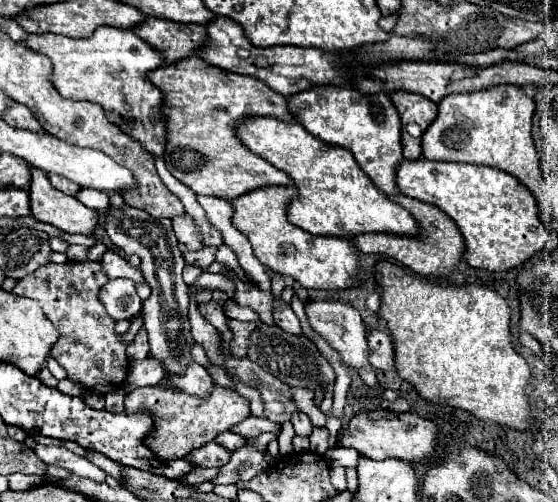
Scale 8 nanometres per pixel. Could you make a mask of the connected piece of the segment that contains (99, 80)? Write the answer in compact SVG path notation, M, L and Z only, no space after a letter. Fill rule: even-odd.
M102 25L92 37L70 39L64 35L28 35L22 41L24 47L46 55L52 61L52 85L66 99L98 103L106 119L118 125L126 135L140 141L152 155L164 155L166 145L166 121L162 111L162 93L156 89L144 73L156 69L162 63L162 55L148 43L136 37L132 31Z

